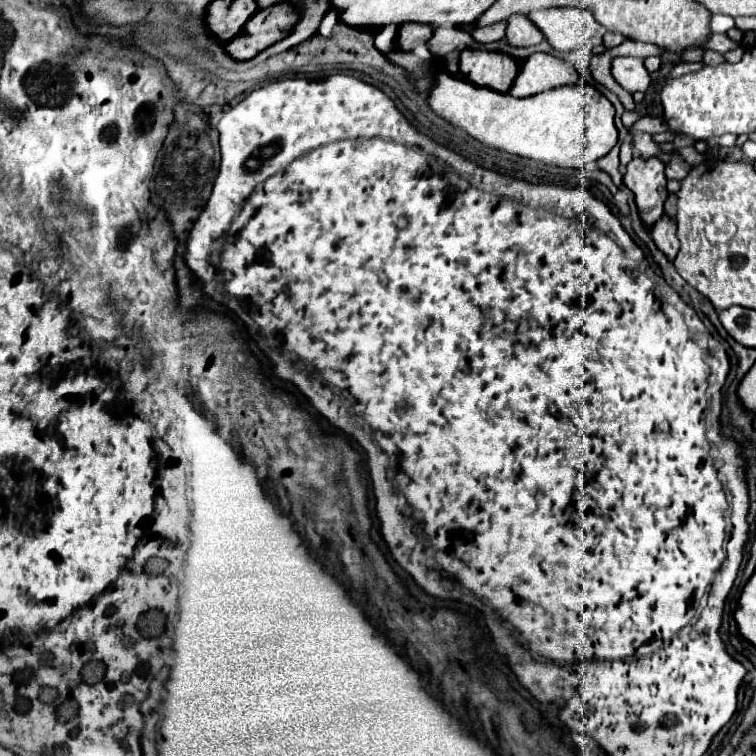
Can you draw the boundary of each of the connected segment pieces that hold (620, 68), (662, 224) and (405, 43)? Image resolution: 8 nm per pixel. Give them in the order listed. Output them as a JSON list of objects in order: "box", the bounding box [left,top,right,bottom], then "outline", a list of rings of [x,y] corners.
[{"box":[612,56,652,94],"outline":[[[620,56],[620,58],[612,60],[612,76],[630,94],[646,92],[646,88],[652,82],[652,76],[646,70],[644,60],[642,58],[630,58],[630,56]]]},{"box":[650,214,680,260],"outline":[[[664,214],[664,216],[652,226],[652,232],[650,232],[652,238],[654,238],[654,242],[656,242],[656,246],[658,246],[670,260],[676,258],[678,248],[680,248],[678,238],[676,238],[676,230],[678,230],[676,220],[672,220],[668,214]]]},{"box":[398,24,432,50],"outline":[[[402,24],[398,32],[398,48],[400,50],[414,50],[418,44],[428,42],[432,38],[430,24]]]}]

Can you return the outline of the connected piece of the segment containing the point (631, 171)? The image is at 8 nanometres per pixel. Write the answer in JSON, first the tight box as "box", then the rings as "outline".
{"box":[624,156,668,226],"outline":[[[634,156],[624,174],[624,184],[634,192],[638,212],[646,226],[652,226],[664,212],[664,200],[668,196],[664,162],[656,156]]]}

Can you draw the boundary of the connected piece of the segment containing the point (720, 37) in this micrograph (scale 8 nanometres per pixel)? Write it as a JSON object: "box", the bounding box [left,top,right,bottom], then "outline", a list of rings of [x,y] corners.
{"box":[703,33,739,55],"outline":[[[712,33],[708,44],[705,44],[703,48],[712,49],[723,55],[728,52],[728,50],[732,50],[738,46],[739,45],[731,40],[726,34]]]}

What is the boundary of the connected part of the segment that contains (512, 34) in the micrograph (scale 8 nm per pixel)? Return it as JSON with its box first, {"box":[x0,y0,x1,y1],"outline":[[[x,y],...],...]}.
{"box":[506,14,544,46],"outline":[[[514,14],[508,20],[506,40],[512,46],[532,46],[532,44],[540,44],[544,38],[542,32],[530,22],[526,14]]]}

